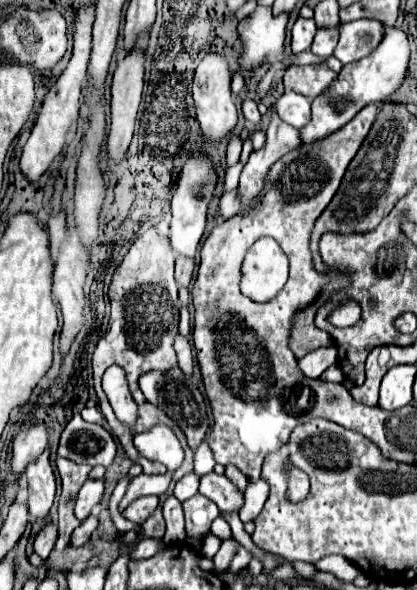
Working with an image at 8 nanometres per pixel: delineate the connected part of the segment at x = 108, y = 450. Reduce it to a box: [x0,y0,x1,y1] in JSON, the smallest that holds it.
[57,414,117,468]

